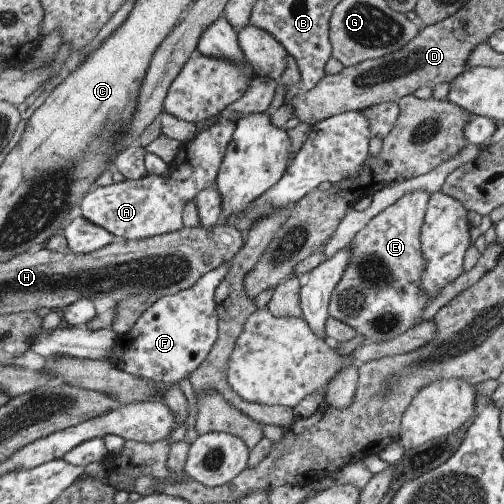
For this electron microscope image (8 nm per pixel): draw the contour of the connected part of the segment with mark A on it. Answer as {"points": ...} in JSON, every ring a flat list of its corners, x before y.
{"points":[[217,115,209,128,180,144,174,162,168,165,167,176,148,173,137,180,125,179,111,185,99,186,84,195,77,207,77,213,88,222,105,228,115,238,129,241,180,230,184,227,184,206,188,206,188,202,194,202,202,190,215,185,234,129,235,122]]}

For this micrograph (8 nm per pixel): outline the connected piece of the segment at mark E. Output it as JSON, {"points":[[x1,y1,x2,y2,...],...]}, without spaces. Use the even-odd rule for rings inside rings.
{"points":[[427,190,407,192,394,204,372,218,348,244,352,252,350,262,330,297,329,316,347,324,368,341,388,342,388,340,398,338,422,320,424,310,433,300,428,298,428,294,420,291,420,282,426,270,426,262,422,256,420,229,424,224,426,206,430,196,431,192]]}

